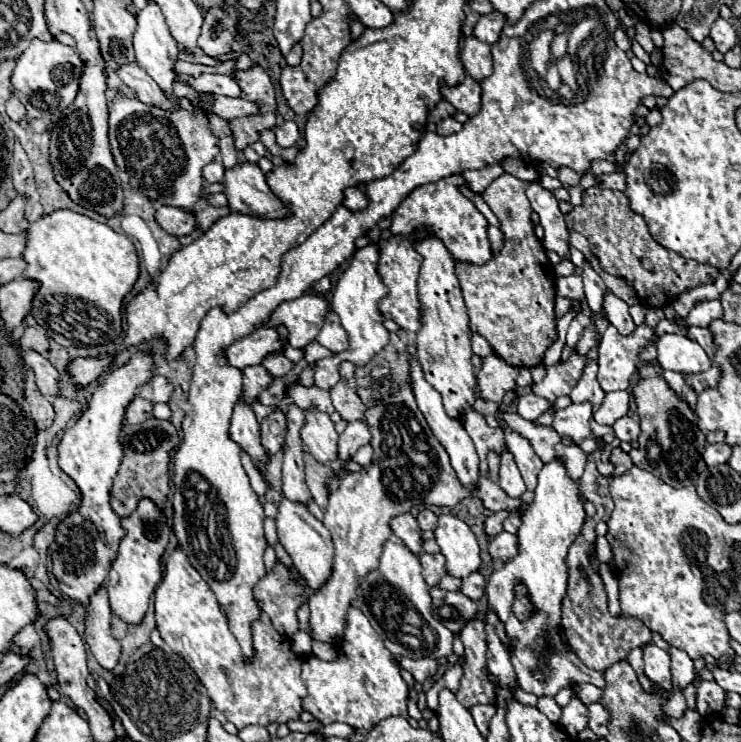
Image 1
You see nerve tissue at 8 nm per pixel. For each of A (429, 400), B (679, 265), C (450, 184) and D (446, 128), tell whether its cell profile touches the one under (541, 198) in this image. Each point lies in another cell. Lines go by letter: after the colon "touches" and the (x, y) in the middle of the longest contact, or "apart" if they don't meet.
A: apart
B: touches (565, 222)
C: apart
D: apart

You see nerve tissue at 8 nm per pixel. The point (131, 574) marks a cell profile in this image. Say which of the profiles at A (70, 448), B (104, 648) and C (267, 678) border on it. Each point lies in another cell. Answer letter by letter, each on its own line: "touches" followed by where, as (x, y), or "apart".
A: touches (117, 550)
B: touches (108, 600)
C: touches (160, 578)

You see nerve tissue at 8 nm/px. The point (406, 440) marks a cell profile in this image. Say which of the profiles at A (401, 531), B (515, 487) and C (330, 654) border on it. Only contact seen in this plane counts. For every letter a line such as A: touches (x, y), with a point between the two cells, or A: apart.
A: touches (391, 518)
B: touches (507, 495)
C: touches (324, 642)

